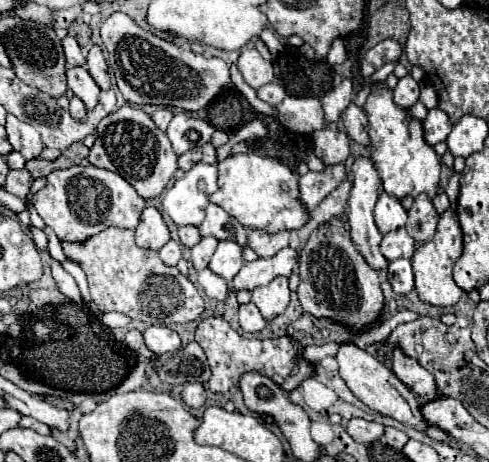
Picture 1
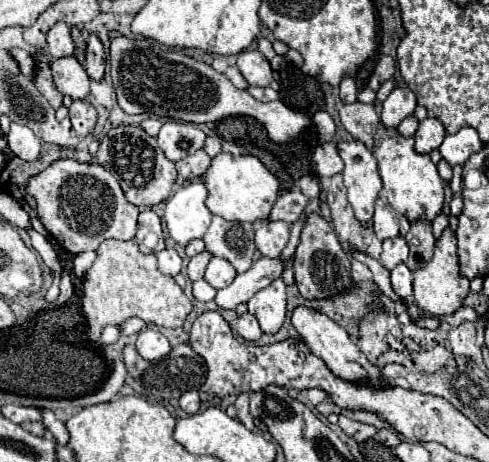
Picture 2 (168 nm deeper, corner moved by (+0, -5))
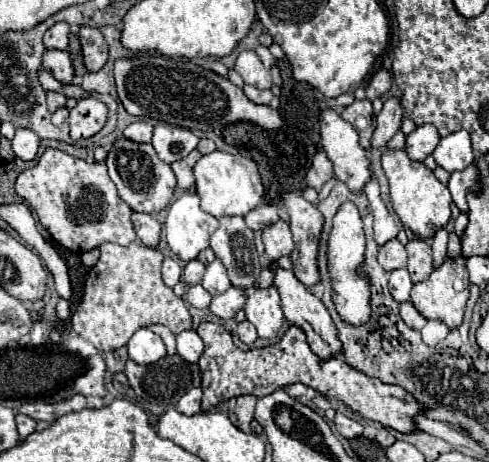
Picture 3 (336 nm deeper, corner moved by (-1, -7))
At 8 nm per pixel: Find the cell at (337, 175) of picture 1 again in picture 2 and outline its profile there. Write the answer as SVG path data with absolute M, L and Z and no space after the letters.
M287 191L287 193L279 195L267 221L281 219L285 223L295 223L299 219L299 215L305 211L305 207L307 207L307 199L301 191Z

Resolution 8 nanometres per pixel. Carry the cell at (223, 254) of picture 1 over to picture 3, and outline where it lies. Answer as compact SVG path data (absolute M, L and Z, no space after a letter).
M214 259L210 265L206 265L206 273L202 277L202 287L206 287L206 291L210 295L218 295L224 293L230 287L230 279L226 273L226 267L222 265L220 259Z

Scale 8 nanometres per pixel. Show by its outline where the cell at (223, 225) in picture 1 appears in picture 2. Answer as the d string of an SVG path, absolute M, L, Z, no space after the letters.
M213 217L203 241L211 255L227 259L237 273L247 271L253 265L255 231L251 223L235 223L223 217Z

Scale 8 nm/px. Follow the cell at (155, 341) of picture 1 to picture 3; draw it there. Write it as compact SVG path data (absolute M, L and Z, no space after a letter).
M144 327L132 335L132 339L128 341L126 347L128 347L130 359L134 359L136 363L142 363L142 365L156 363L158 359L166 357L166 347L164 347L162 339Z

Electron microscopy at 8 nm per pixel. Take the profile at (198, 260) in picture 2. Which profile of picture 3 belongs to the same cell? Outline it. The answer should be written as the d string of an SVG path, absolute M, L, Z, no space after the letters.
M190 261L186 267L184 267L184 273L182 273L182 279L186 285L196 285L202 281L202 275L204 275L204 265L200 261Z

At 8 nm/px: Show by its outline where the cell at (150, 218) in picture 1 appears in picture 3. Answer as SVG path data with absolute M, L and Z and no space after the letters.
M132 213L134 231L146 247L156 249L160 241L160 223L148 213Z

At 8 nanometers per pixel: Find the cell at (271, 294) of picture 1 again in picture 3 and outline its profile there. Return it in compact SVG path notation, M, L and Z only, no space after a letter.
M274 285L266 289L256 289L254 293L250 293L244 305L244 311L246 311L246 319L256 327L262 339L276 337L278 329L284 323L280 295Z

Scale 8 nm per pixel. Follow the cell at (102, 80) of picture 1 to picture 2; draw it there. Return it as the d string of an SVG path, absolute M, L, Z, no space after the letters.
M95 33L89 35L87 39L87 57L85 57L85 71L91 79L103 79L103 71L105 71L105 51L103 45L99 41L99 37Z

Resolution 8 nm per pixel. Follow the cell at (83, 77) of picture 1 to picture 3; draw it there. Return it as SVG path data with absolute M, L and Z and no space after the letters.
M46 51L42 59L42 67L52 73L60 83L70 85L74 79L74 67L68 51Z

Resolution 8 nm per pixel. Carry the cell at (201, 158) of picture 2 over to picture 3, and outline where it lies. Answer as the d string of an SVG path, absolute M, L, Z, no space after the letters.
M192 151L186 159L180 159L176 163L172 163L172 171L178 179L178 187L180 189L190 189L194 185L194 165L202 159L200 151Z

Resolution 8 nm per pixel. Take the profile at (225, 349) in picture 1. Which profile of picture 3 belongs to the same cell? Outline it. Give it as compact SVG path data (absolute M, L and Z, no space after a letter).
M200 323L196 333L204 341L204 353L200 357L200 369L202 369L202 411L208 411L210 407L224 403L238 395L256 395L264 397L274 393L276 389L282 389L292 383L302 383L318 393L322 393L328 399L338 399L364 419L372 419L382 423L384 427L396 429L400 433L416 433L416 417L426 411L422 403L418 403L406 389L398 385L382 383L380 379L362 375L360 371L348 367L342 359L330 359L322 361L318 359L308 343L306 335L298 327L290 327L284 337L268 347L262 349L248 349L242 351L234 345L232 335L218 323Z

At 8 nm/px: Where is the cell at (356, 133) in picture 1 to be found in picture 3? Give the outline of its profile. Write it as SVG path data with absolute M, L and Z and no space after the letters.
M368 99L354 101L352 105L344 107L342 119L358 129L360 145L364 149L370 149L370 137L372 137L372 133L376 129L376 119L374 119L374 111L372 111L372 103Z

